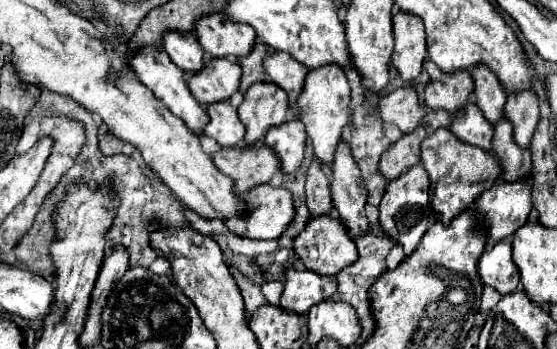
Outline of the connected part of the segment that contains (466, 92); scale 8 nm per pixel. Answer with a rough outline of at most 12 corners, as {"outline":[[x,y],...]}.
{"outline":[[468,71],[426,85],[426,107],[460,113],[472,99]]}

